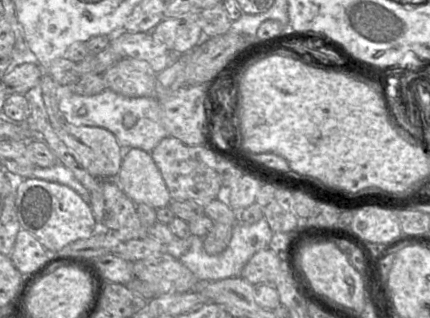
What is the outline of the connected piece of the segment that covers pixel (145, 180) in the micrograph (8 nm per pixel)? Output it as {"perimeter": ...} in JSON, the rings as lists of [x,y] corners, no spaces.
{"perimeter":[[[140,149],[123,150],[121,167],[115,181],[135,204],[143,203],[155,209],[168,207],[172,198],[151,154]]]}

